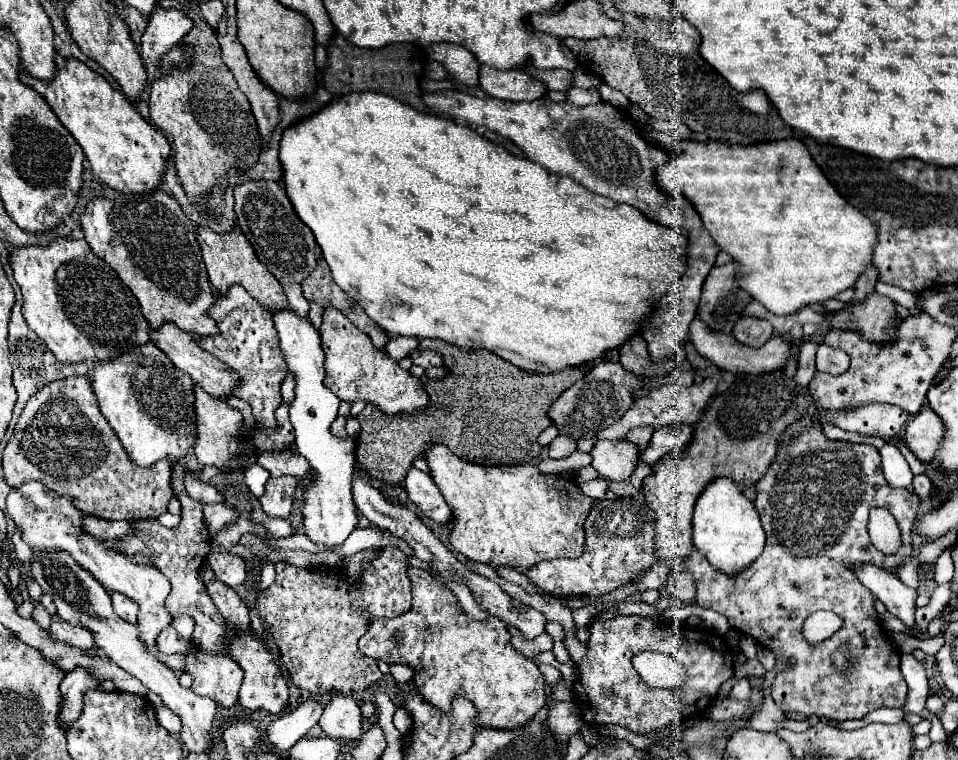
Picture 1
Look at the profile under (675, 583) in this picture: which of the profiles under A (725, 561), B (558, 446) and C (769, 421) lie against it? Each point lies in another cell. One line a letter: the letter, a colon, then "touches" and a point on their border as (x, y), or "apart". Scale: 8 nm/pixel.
A: apart
B: apart
C: touches (679, 572)

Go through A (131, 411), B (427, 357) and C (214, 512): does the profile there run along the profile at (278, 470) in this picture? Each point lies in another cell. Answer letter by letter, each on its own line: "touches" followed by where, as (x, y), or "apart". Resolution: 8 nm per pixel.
A: apart
B: apart
C: apart

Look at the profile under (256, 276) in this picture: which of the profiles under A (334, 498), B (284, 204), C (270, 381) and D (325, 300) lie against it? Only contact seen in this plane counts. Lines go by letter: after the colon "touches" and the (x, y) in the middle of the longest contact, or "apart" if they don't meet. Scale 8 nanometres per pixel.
A: touches (279, 308)
B: touches (263, 264)
C: touches (248, 292)
D: apart

